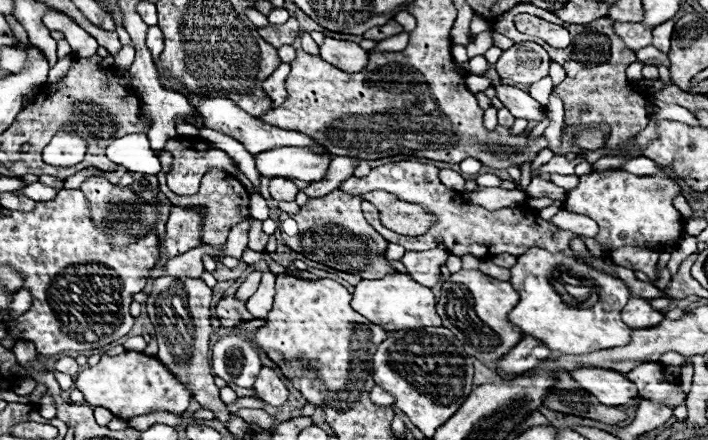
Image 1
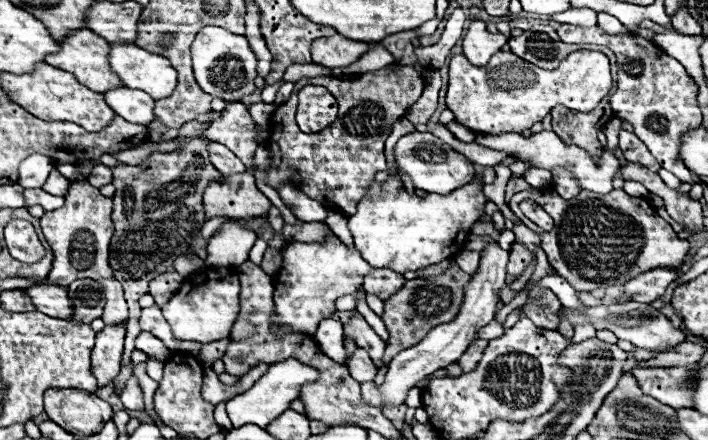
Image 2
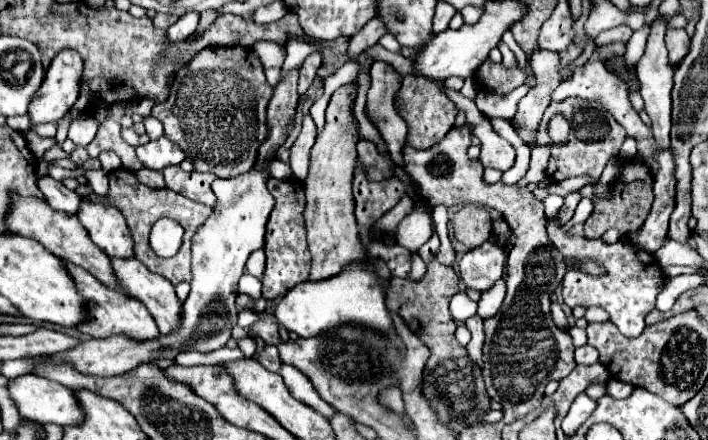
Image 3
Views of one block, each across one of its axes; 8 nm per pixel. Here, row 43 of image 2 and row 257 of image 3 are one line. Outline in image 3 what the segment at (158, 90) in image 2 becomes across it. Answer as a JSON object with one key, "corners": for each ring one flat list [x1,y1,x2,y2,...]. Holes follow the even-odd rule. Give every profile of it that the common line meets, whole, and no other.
{"corners":[[80,198,80,208,76,212,80,224,88,230,92,242,108,256,128,258,132,254,132,238,124,216,116,208,106,208,104,204]]}

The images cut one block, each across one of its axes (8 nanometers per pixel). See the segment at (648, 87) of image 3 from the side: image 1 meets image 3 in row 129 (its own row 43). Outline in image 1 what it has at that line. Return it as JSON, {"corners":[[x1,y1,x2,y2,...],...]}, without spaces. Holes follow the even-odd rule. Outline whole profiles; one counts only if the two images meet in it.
{"corners":[[668,20,668,22,664,22,664,24,658,24,658,26,652,30,652,46,656,46,660,52,668,52,668,50,670,50,672,28,674,28,674,22,672,22,672,20]]}

